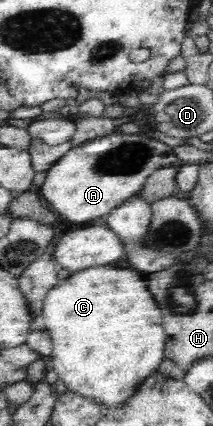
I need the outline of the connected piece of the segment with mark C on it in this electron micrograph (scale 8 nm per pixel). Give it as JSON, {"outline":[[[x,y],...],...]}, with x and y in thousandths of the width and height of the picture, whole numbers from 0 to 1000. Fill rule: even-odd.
{"outline":[[[460,624],[329,643],[216,690],[197,742],[249,805],[239,864],[333,925],[380,927],[521,962],[592,955],[629,925],[779,843],[779,779],[746,716],[690,681],[690,662],[624,634]]]}

